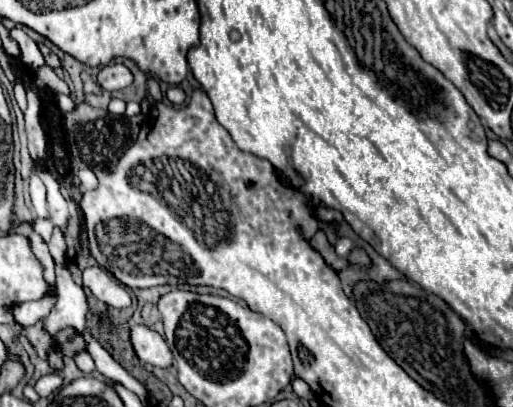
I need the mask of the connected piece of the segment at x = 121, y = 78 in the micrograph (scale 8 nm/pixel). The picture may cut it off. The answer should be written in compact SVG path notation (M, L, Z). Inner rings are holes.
M111 64L111 66L105 66L101 68L99 76L97 76L97 82L101 88L113 92L113 90L123 90L127 88L129 84L133 84L133 74L127 66L123 64Z

